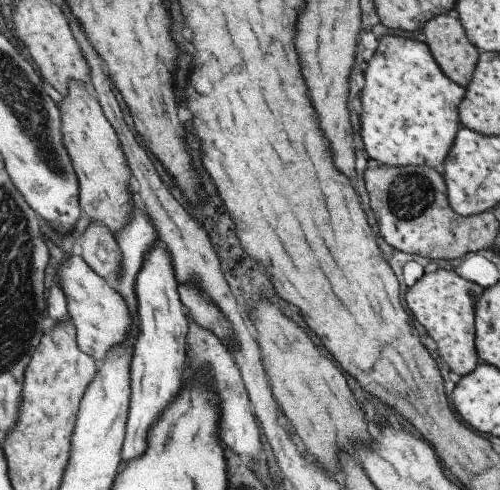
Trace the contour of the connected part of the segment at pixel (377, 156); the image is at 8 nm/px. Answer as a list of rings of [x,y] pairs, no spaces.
[[[397,35],[379,39],[375,55],[364,65],[364,77],[365,86],[360,93],[361,137],[369,157],[391,167],[427,165],[442,174],[445,159],[461,126],[459,105],[466,88],[441,71],[425,42]]]

